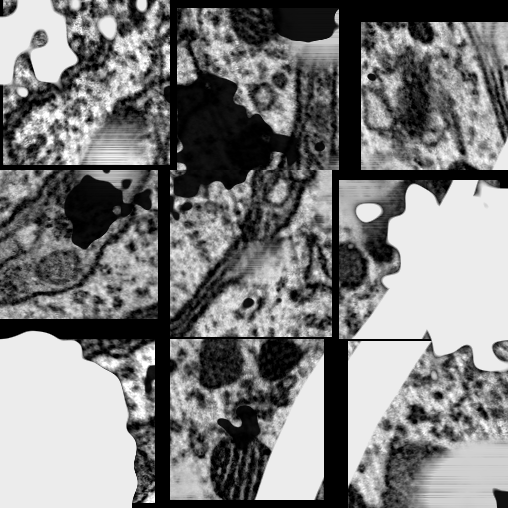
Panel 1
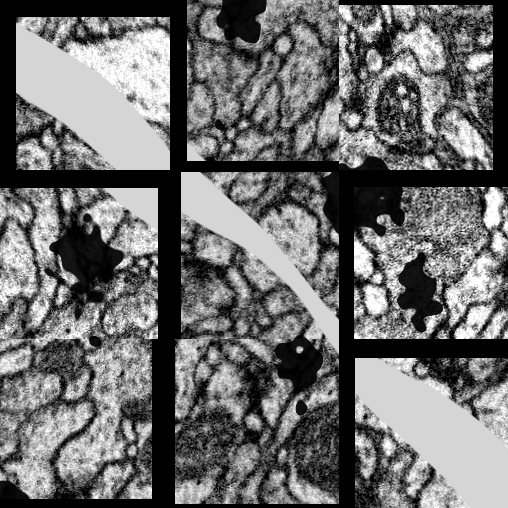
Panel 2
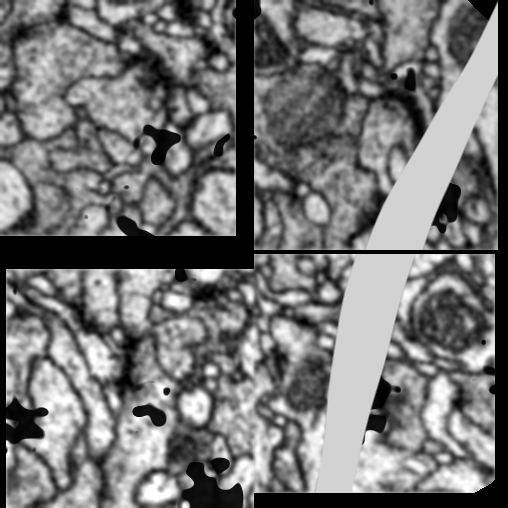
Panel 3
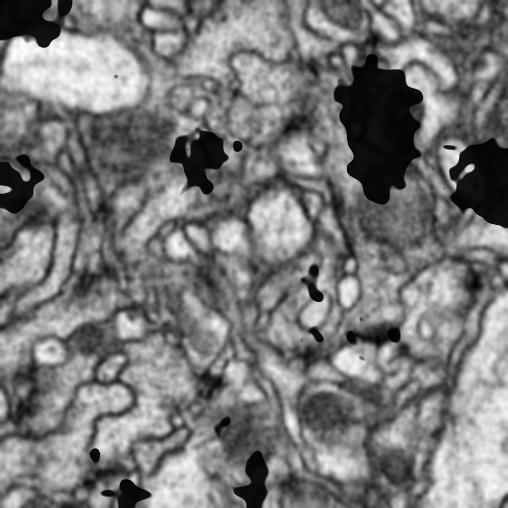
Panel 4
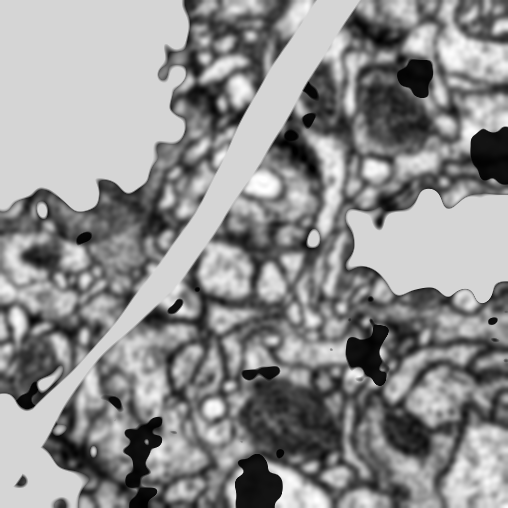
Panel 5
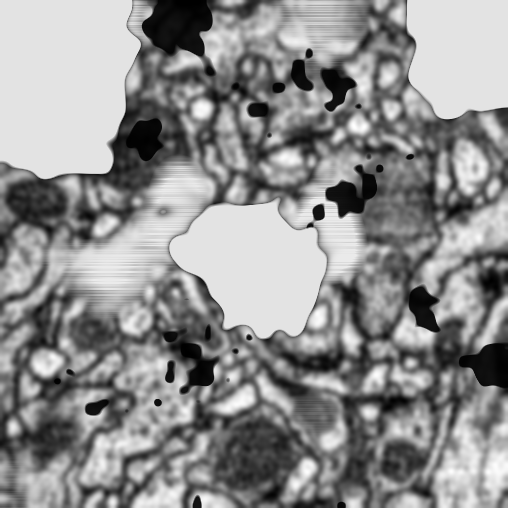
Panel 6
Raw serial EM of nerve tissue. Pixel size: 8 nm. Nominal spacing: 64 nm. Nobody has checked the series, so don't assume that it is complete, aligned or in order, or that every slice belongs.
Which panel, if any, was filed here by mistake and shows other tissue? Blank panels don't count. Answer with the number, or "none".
1

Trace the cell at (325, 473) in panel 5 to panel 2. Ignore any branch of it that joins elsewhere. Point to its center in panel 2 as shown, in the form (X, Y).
(34, 163)

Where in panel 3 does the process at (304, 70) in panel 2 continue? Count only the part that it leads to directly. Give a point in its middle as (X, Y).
(133, 102)

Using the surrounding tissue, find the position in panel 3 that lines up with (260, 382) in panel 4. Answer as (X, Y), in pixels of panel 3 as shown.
(312, 328)

